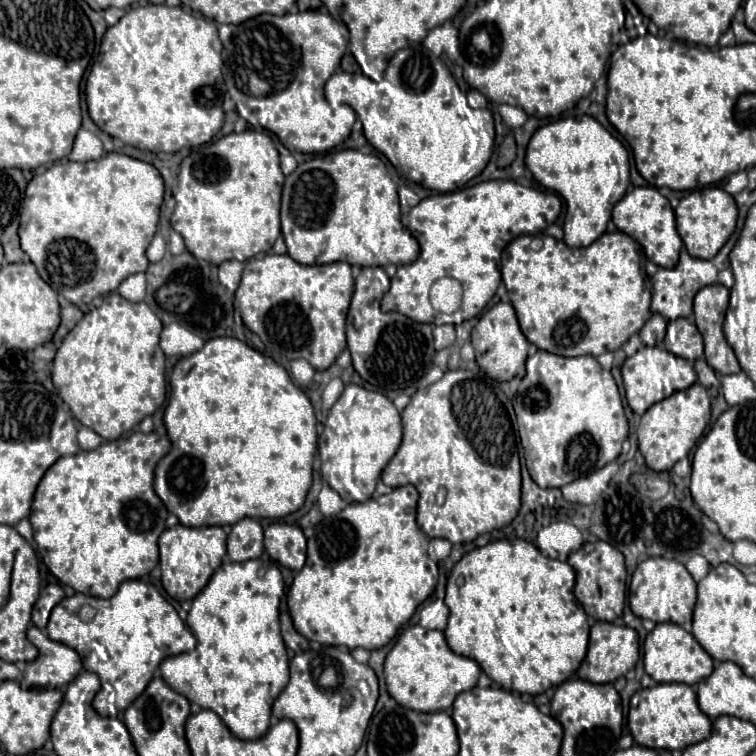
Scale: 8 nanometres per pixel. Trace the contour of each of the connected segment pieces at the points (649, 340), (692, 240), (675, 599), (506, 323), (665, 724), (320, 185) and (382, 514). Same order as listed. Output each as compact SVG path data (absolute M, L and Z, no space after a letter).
M651 314L647 324L641 328L639 338L645 346L657 346L665 338L665 328L667 328L667 320L661 314Z
M705 186L705 188L693 190L685 198L681 198L679 206L675 208L675 218L677 218L679 236L681 236L687 252L693 258L709 260L723 248L727 238L733 234L735 222L737 222L737 206L735 206L733 196L727 194L723 188Z
M647 558L633 572L628 590L629 606L639 618L647 618L653 622L685 624L693 616L693 606L697 598L695 586L695 580L689 576L687 568L681 562L667 558Z
M497 302L491 310L487 310L471 332L471 344L475 348L479 368L493 380L499 380L499 382L513 380L525 368L529 342L519 328L519 322L511 304Z
M657 683L653 688L641 688L631 698L627 720L635 742L647 748L683 750L689 744L697 744L711 734L711 720L701 712L697 696L689 684Z
M359 150L315 156L285 178L281 230L289 256L309 266L339 260L357 266L401 266L419 256L417 240L401 224L397 184L389 178L387 166Z
M411 484L399 486L393 488L391 494L375 496L363 504L349 504L337 516L337 520L325 518L317 526L315 536L311 536L307 542L307 562L303 570L295 576L287 594L289 614L299 634L319 644L345 646L349 650L377 650L395 638L399 628L408 623L407 620L413 616L417 606L434 592L439 576L438 564L442 561L431 558L429 542L433 538L427 538L417 528L417 500L419 492Z

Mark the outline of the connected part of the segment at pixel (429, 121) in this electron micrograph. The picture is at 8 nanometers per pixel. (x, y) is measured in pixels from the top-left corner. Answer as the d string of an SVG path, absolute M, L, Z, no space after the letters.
M421 44L399 50L389 60L389 66L381 82L374 82L361 74L335 72L325 84L325 98L331 106L335 106L337 102L349 104L355 110L357 119L363 124L365 138L389 158L389 162L397 168L397 172L403 178L423 188L437 192L459 190L469 180L479 176L491 158L495 140L493 114L487 108L482 110L471 108L467 104L466 93L453 80L447 66Z

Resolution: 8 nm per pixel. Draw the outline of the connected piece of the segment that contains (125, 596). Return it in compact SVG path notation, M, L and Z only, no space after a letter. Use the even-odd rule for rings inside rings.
M139 579L125 580L117 594L107 600L81 593L63 599L51 612L47 634L51 640L73 648L81 656L85 670L99 676L101 688L92 704L103 717L116 717L133 704L133 700L147 688L161 660L181 652L191 652L197 646L193 632L179 618L177 610L153 584ZM83 604L97 608L97 616L91 622L83 622L79 618L79 608Z

